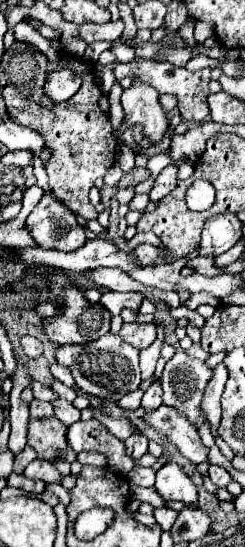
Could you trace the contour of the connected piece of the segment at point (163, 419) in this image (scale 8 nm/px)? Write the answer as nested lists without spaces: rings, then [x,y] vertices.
[[[161,405],[149,417],[145,417],[149,425],[153,425],[157,431],[161,431],[169,441],[173,441],[181,455],[185,455],[191,463],[199,465],[203,461],[209,461],[209,449],[201,443],[197,427],[191,425],[181,413],[175,409],[169,409],[167,405]]]

